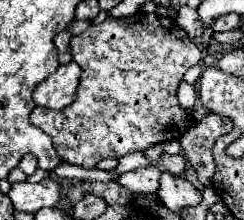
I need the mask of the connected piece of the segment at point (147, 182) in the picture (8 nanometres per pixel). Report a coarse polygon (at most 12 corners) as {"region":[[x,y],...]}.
{"region":[[147,165],[117,181],[133,193],[155,193],[161,169]]}

